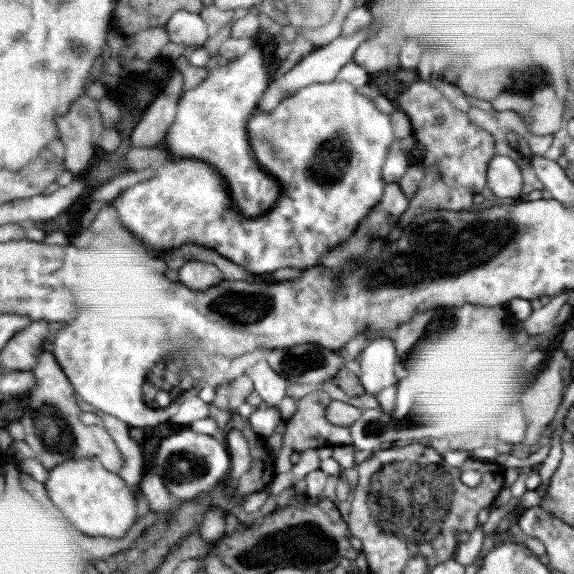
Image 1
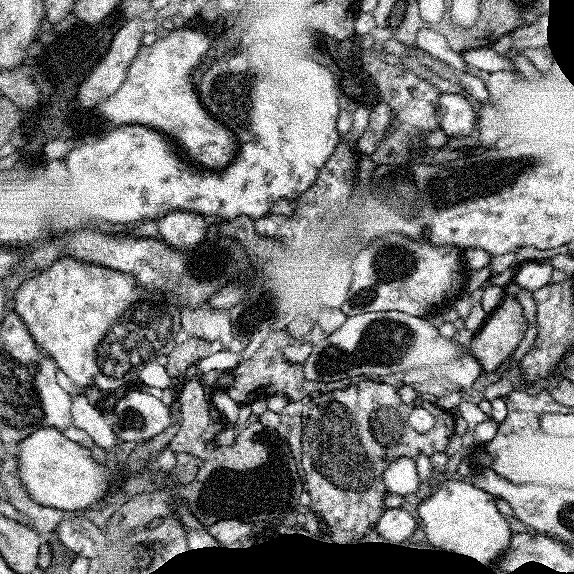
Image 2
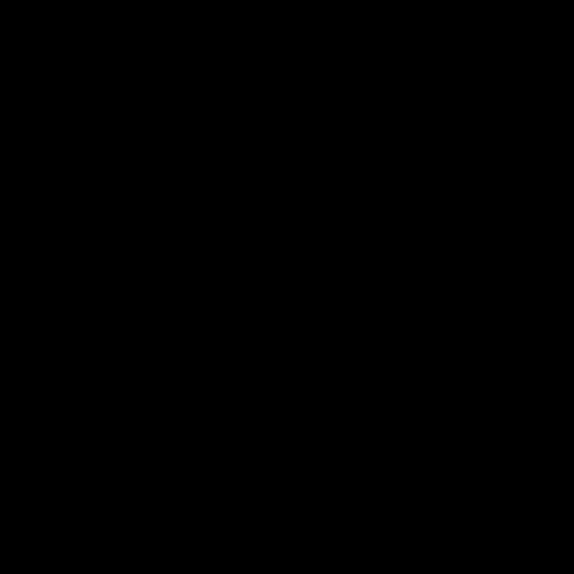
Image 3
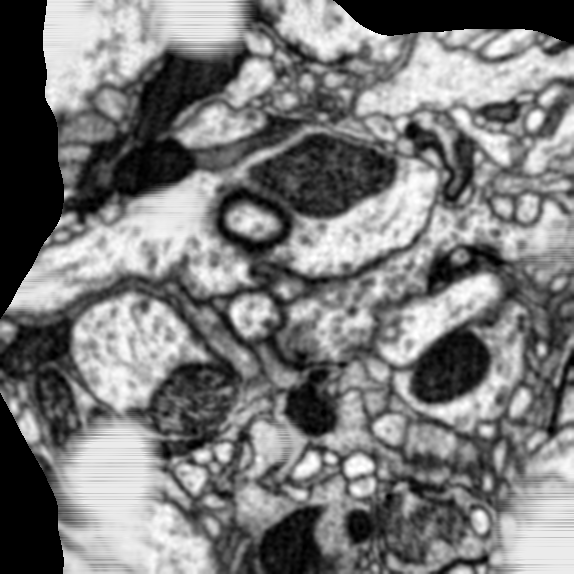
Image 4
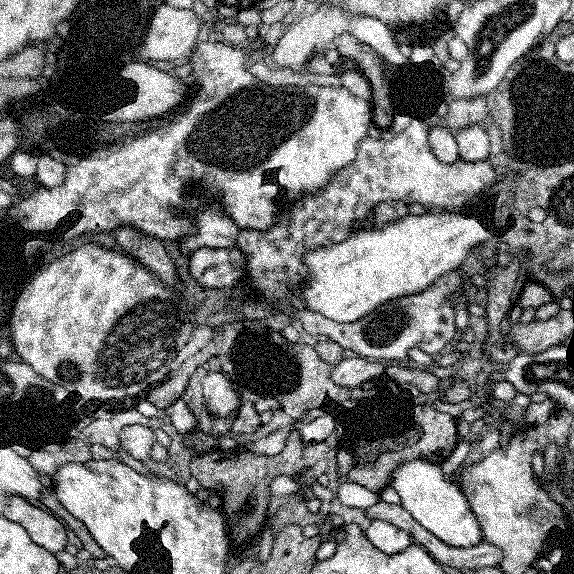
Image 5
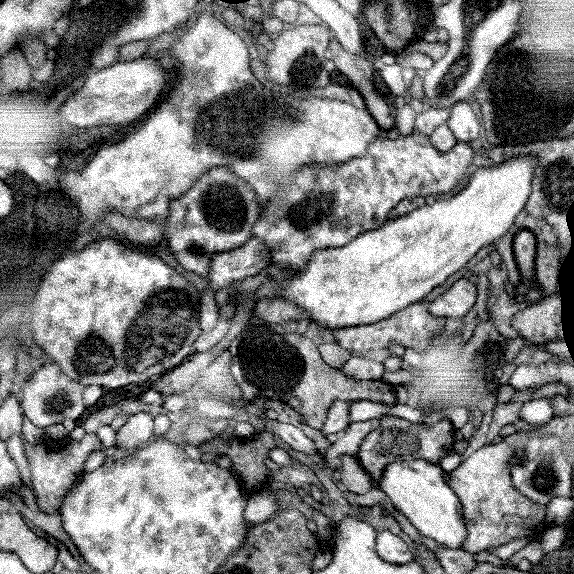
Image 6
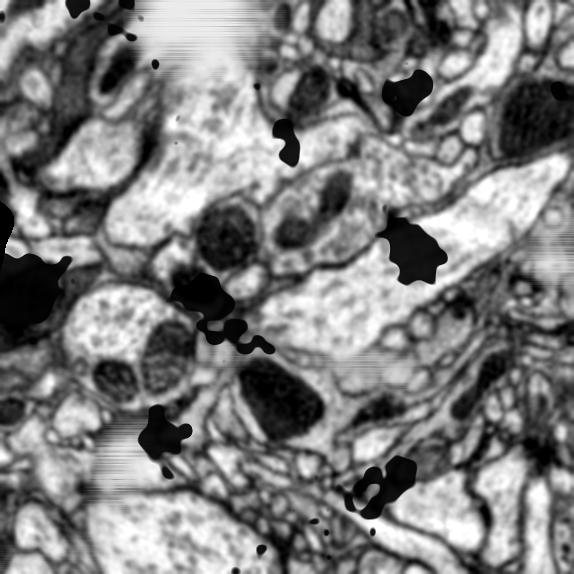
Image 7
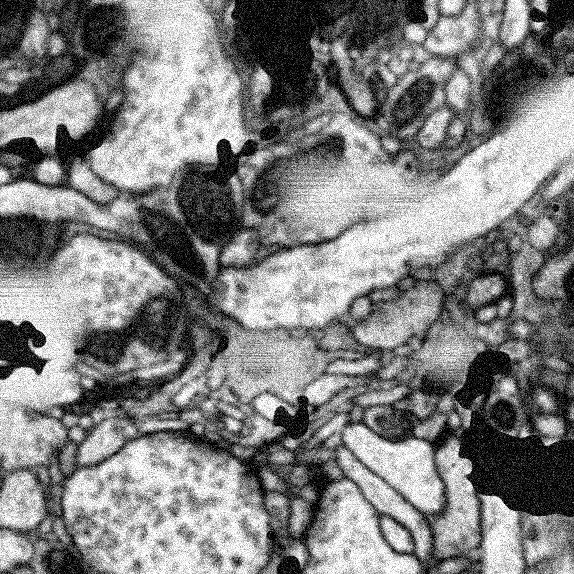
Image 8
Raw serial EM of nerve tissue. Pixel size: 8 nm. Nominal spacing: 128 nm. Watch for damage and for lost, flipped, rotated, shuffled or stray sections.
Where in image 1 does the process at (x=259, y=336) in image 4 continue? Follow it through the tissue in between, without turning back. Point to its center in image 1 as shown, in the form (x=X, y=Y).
(x=200, y=276)

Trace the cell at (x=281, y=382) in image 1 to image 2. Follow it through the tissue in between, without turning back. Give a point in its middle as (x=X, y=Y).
(x=217, y=326)

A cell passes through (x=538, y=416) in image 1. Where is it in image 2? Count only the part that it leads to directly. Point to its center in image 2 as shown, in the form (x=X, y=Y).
(x=503, y=328)

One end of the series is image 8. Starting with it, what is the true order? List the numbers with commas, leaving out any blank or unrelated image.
8, 7, 6, 5, 4, 2, 1

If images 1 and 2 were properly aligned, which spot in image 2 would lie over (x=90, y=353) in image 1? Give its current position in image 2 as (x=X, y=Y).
(x=55, y=311)

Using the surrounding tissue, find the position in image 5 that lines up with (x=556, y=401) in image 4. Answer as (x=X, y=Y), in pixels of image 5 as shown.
(x=502, y=341)

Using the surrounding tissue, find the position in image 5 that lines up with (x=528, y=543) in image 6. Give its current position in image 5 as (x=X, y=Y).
(x=533, y=544)

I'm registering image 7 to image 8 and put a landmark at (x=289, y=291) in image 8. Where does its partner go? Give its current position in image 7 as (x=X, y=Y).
(x=306, y=314)

